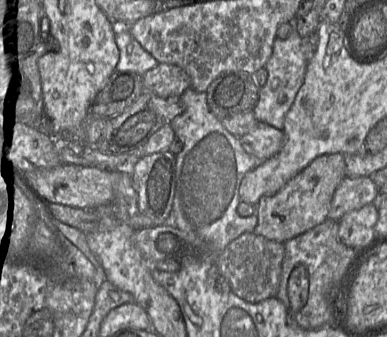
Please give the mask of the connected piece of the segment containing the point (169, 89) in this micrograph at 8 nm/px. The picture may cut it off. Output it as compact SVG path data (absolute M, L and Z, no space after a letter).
M159 63L143 75L143 92L158 97L180 97L189 87L191 87L189 75L176 65Z

